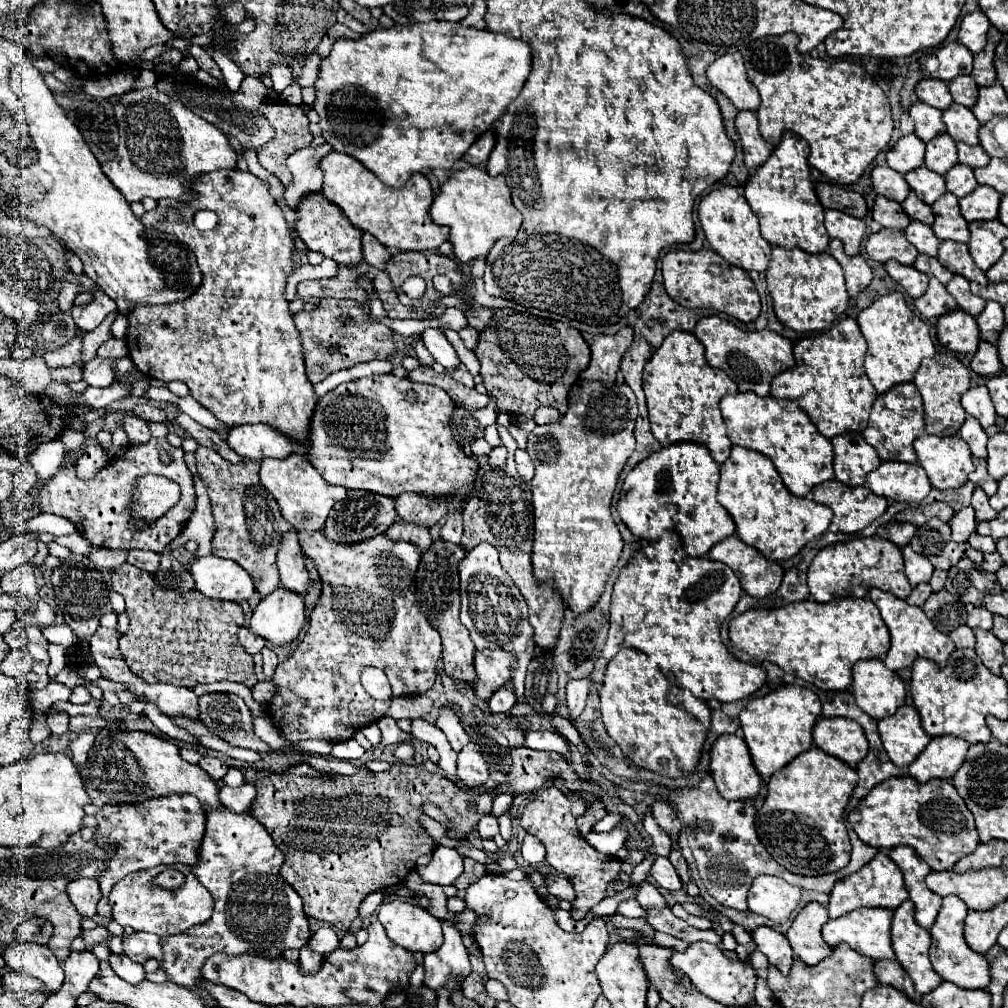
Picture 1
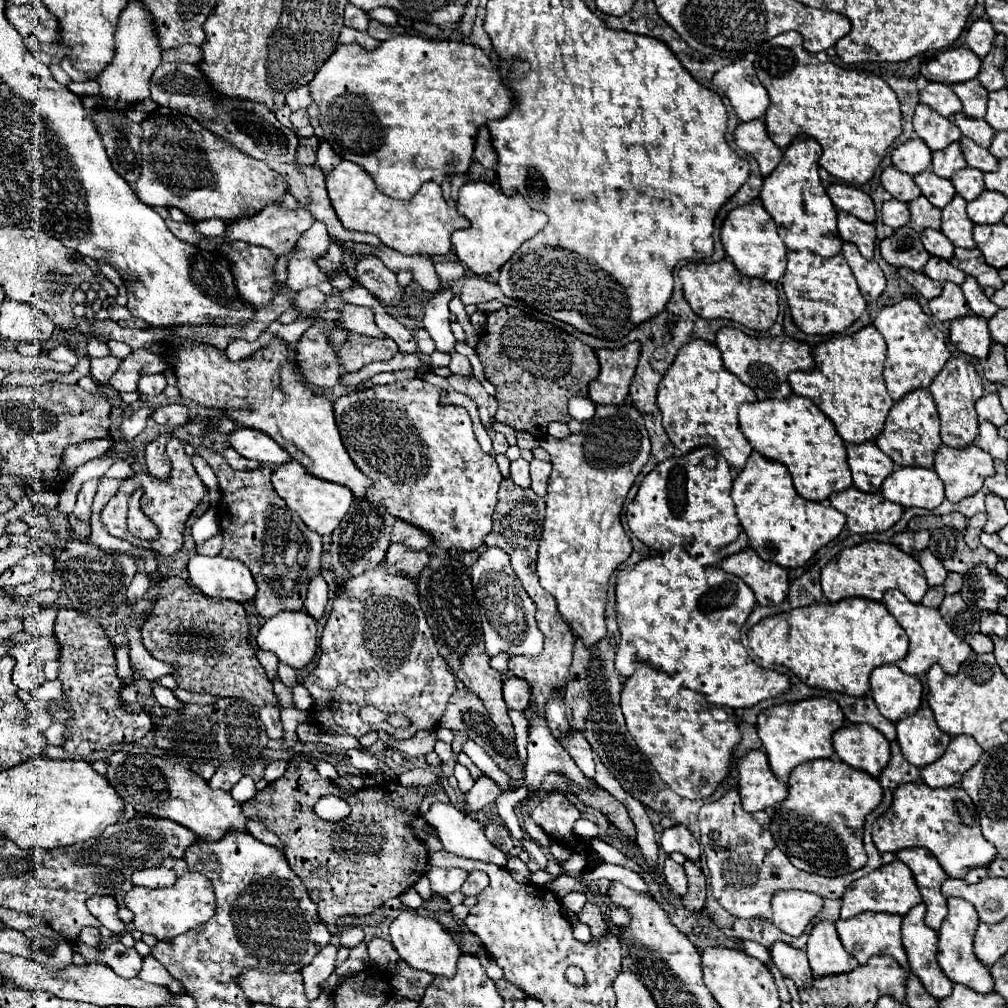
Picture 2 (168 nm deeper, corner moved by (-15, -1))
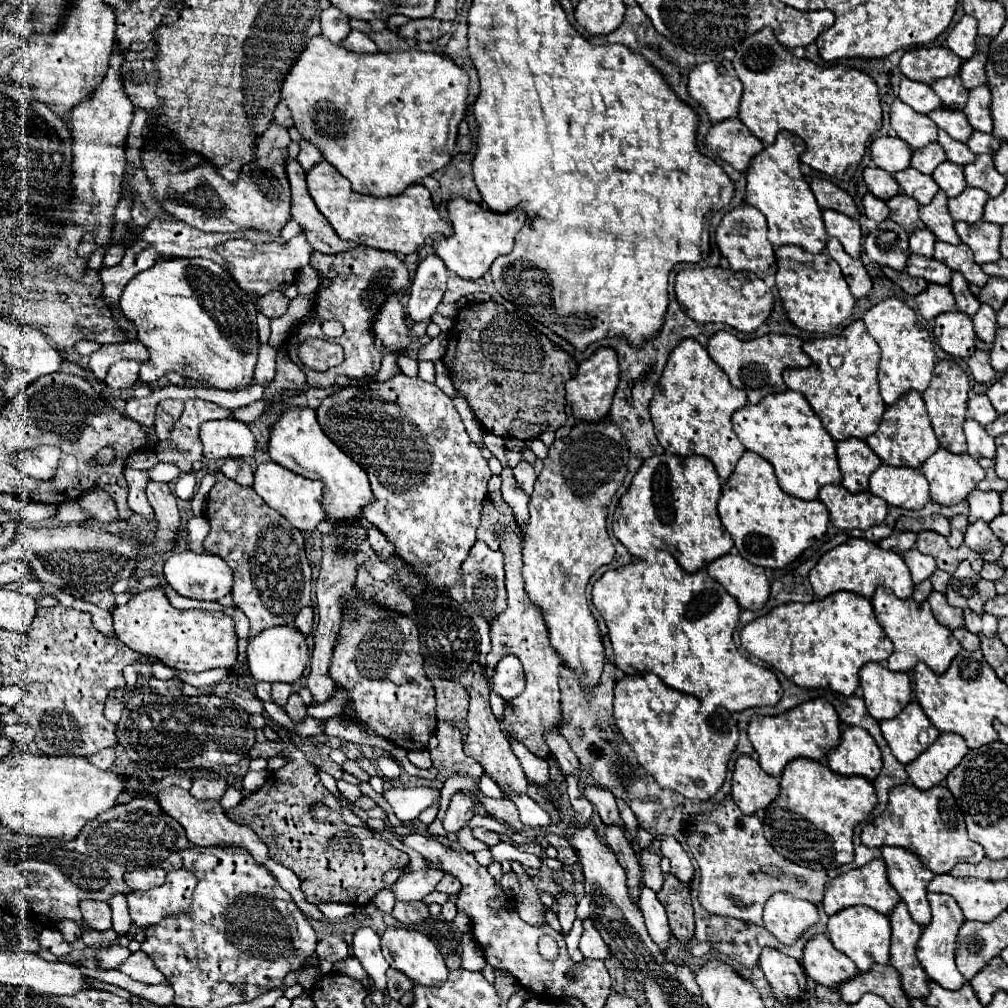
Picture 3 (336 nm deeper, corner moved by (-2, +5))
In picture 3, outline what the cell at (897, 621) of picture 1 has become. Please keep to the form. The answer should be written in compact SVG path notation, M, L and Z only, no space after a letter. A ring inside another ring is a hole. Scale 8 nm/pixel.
M877 587L871 603L875 609L877 621L881 623L883 631L895 645L893 655L887 659L887 667L891 671L905 671L905 673L913 671L919 661L927 663L939 675L947 671L951 659L959 653L961 645L953 637L953 633L933 617L927 601L915 603L913 599L899 599L899 597L895 597L895 593L891 589Z

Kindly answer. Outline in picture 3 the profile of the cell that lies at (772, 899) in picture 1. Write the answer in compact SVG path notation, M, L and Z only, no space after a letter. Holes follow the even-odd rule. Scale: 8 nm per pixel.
M775 893L763 907L763 921L781 943L791 945L813 923L819 921L817 907L811 901L797 899L791 893Z

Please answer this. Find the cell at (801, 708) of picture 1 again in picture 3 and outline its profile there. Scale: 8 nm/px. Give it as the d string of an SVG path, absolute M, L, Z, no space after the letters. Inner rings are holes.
M811 699L805 701L781 715L769 717L769 715L753 715L747 727L747 735L755 747L755 753L759 755L759 765L773 777L779 777L785 765L797 757L807 759L823 759L825 753L839 743L839 717L835 713L835 707L823 699Z

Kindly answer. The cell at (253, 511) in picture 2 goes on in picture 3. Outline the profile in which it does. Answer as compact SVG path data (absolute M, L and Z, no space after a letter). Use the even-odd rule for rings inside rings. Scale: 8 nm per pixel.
M215 471L213 475L215 475L215 485L209 491L207 511L205 511L205 517L211 525L211 531L203 541L205 551L219 555L233 569L235 581L233 581L231 597L235 607L239 607L251 621L251 635L259 633L259 629L265 629L267 625L293 625L295 613L303 605L311 605L311 567L305 557L305 539L301 531L295 529L275 509L271 509L255 493L253 487L239 485L233 479L227 479L221 471Z

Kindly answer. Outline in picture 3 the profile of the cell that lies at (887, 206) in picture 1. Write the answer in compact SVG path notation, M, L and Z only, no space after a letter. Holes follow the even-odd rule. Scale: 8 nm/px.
M871 193L865 195L863 205L865 205L865 215L867 215L869 219L873 219L875 223L881 223L881 221L885 221L885 219L889 217L889 207L887 207L887 203L881 201L881 199L875 199Z

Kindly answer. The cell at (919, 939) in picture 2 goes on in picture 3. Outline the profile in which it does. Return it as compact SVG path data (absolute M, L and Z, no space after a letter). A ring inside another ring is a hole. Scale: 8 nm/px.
M897 903L891 919L891 965L899 971L903 981L903 991L909 999L925 999L929 993L927 973L915 957L915 947L921 937L921 927L911 919L907 905Z

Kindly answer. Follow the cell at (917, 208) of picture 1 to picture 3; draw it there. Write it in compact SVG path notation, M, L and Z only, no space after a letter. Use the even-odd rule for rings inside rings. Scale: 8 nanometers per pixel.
M905 193L895 195L893 199L887 201L889 209L891 209L891 219L895 223L899 223L905 231L917 231L917 229L925 229L925 223L919 219L919 203L915 199L911 199Z

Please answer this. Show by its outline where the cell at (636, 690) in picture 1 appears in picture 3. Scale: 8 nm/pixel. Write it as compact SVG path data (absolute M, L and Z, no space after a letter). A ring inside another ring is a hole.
M625 675L615 685L615 699L613 699L615 721L627 743L637 753L639 763L647 773L655 777L655 781L663 789L671 789L681 793L691 801L705 801L717 793L717 789L725 781L727 761L737 747L739 729L731 713L723 707L717 707L713 713L703 711L701 701L693 695L681 693L677 689L669 689L663 681L655 675Z

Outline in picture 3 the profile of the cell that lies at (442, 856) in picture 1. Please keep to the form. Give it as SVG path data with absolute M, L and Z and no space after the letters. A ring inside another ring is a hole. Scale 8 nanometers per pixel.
M433 867L409 873L395 883L395 895L401 901L421 901L425 895L435 891L443 875L445 875L443 871L433 869Z

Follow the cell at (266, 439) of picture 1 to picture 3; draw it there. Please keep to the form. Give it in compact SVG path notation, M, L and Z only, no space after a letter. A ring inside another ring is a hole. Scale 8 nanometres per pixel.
M235 419L203 423L201 437L203 437L203 455L207 459L253 457L257 451L257 441L251 429Z

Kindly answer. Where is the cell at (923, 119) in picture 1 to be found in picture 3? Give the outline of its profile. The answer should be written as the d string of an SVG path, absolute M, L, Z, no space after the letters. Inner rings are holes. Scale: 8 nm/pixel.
M895 99L891 107L891 129L897 133L897 137L907 141L911 149L919 149L937 141L939 131L939 127L927 115L913 111L899 99Z

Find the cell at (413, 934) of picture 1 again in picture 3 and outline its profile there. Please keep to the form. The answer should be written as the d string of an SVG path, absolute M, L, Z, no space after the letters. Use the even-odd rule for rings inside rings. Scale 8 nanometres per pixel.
M387 927L385 933L381 935L381 949L393 969L399 969L401 973L405 973L411 981L415 981L419 985L429 985L429 987L441 985L449 975L443 955L435 947L435 943L421 931L415 931L409 927Z

